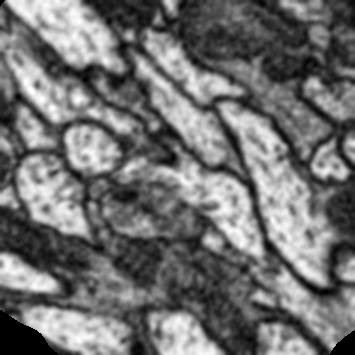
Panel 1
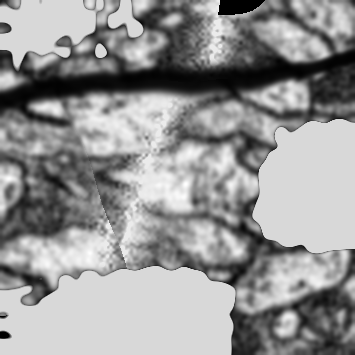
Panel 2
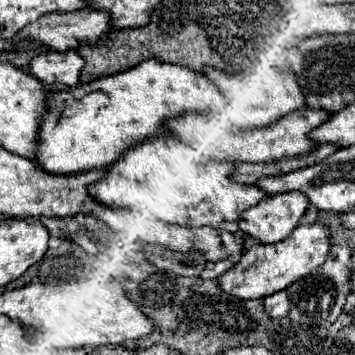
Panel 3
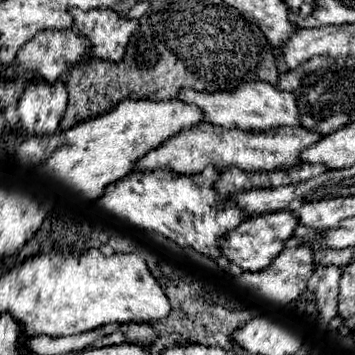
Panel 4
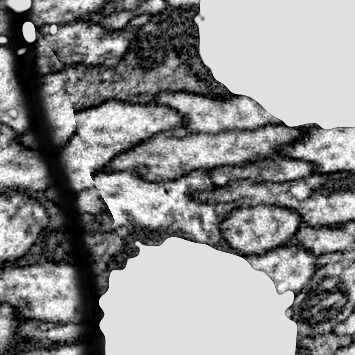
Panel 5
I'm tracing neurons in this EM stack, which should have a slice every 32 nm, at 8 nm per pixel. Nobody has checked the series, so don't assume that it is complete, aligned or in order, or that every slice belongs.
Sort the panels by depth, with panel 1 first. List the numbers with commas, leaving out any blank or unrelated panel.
1, 5, 4, 3, 2

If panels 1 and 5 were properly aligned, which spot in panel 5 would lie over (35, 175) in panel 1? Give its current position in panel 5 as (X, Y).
(282, 277)

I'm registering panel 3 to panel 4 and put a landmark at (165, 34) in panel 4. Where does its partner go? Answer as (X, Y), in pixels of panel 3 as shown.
(189, 4)

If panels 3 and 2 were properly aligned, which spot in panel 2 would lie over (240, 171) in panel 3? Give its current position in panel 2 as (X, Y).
(247, 148)

